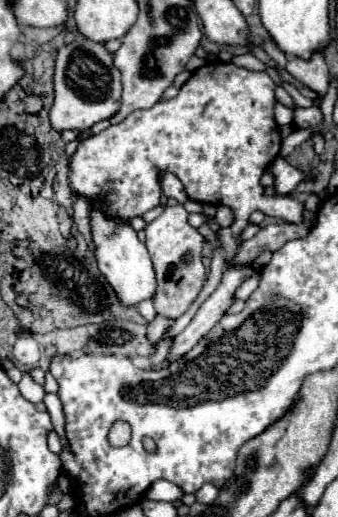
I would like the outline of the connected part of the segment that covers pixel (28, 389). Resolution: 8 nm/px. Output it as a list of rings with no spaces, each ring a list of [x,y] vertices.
[[[23,372],[23,378],[21,378],[21,382],[19,382],[19,390],[21,390],[21,394],[27,398],[27,400],[31,400],[31,402],[41,402],[43,400],[43,396],[45,396],[45,390],[39,386],[39,384],[35,384],[33,382],[33,378],[29,376],[29,372]]]

